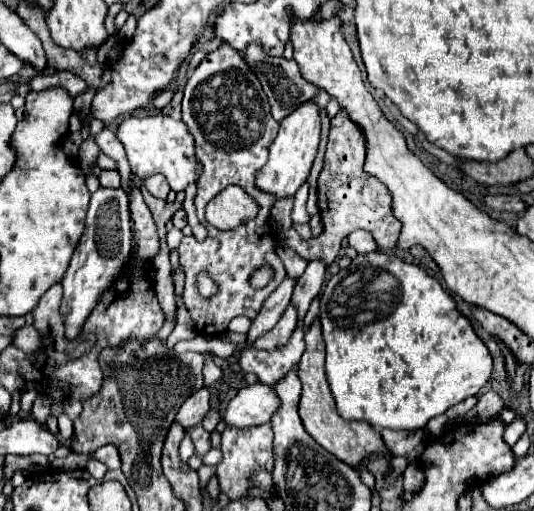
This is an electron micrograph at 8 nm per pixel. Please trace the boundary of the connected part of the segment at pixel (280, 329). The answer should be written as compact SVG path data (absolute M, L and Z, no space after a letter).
M289 305L289 309L285 309L285 313L281 315L281 321L269 333L265 333L265 337L259 337L253 343L253 347L265 349L265 351L281 349L291 339L291 333L295 331L295 327L297 327L297 311L293 309L293 305Z

